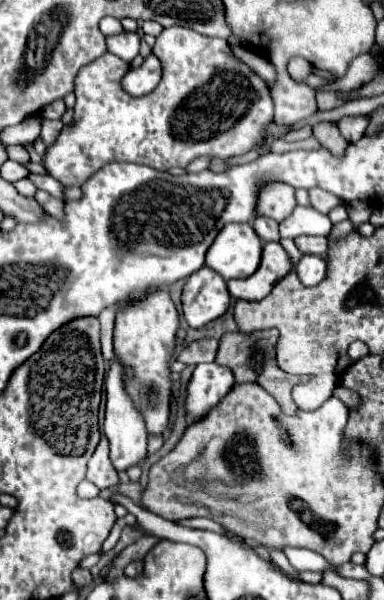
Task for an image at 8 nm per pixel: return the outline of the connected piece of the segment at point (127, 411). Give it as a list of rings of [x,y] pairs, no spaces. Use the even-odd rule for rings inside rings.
[[[112,360],[110,372],[106,376],[106,418],[104,418],[104,434],[110,442],[110,460],[116,470],[126,470],[132,464],[138,464],[146,458],[146,422],[142,420],[142,414],[138,408],[134,408],[134,402],[130,400],[130,394],[126,392],[124,384],[124,366],[118,360]]]

